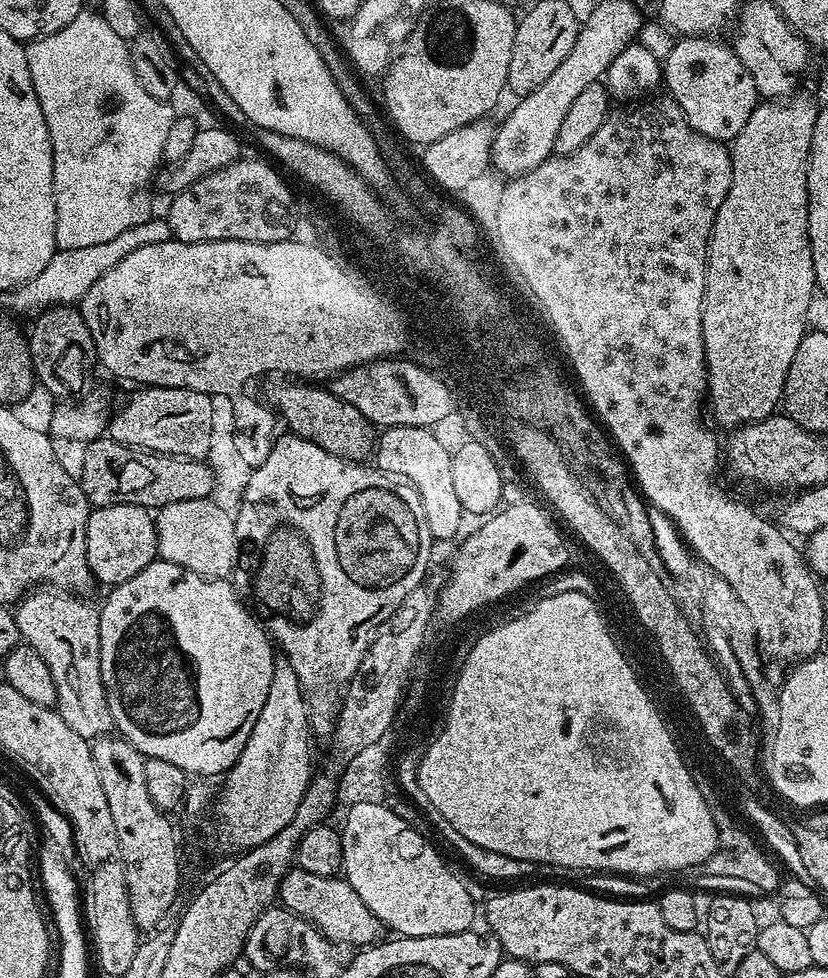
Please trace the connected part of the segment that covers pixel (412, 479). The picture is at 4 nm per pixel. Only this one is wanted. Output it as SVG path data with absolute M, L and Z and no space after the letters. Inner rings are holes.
M410 426L383 429L374 444L374 464L383 472L392 472L395 476L407 480L415 488L420 495L422 524L427 535L429 532L436 540L455 541L456 531L459 530L460 523L466 520L466 513L462 502L458 502L450 474L452 452L434 433L435 431L427 428Z

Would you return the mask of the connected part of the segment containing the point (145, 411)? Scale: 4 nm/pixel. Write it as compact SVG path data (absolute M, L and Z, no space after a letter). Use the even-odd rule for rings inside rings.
M140 386L132 390L117 412L111 413L106 436L133 450L204 460L212 448L212 419L216 416L212 404L213 397L198 390Z

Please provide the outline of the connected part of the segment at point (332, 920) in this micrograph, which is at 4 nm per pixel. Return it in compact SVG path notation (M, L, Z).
M293 866L280 879L278 900L289 912L314 925L333 944L353 944L353 949L363 950L385 939L386 929L374 910L370 910L366 902L354 894L354 886L350 886L350 882L339 875L310 874L310 870Z

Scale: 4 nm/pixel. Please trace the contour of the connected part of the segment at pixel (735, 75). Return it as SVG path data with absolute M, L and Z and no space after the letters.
M686 36L677 39L670 54L662 62L662 84L667 95L678 102L682 114L695 132L721 142L736 139L742 126L746 126L746 118L750 118L758 103L758 93L754 86L754 78L750 78L750 70L742 66L742 62L729 45L727 48L720 38L712 36Z

